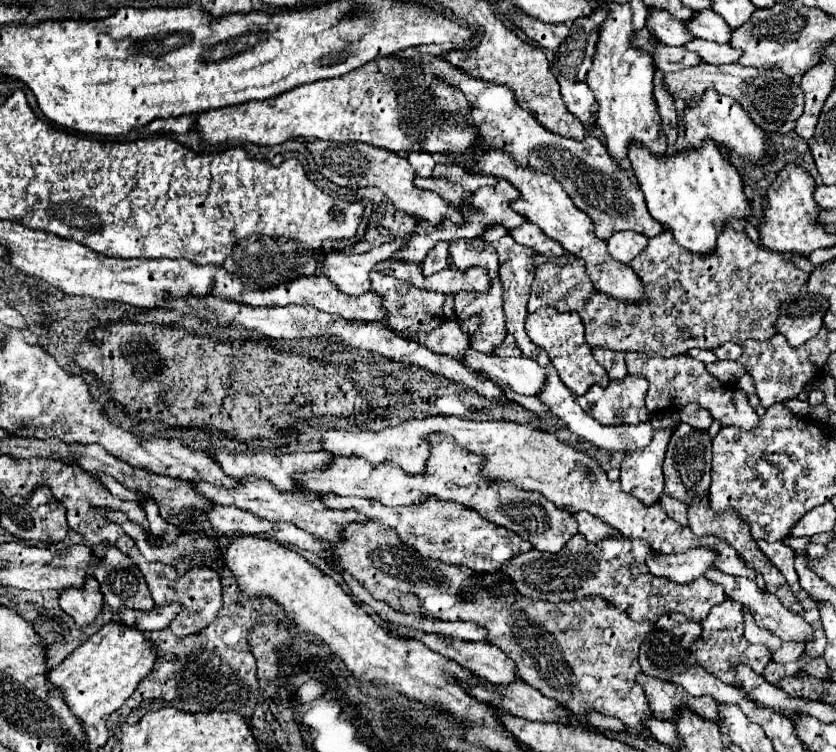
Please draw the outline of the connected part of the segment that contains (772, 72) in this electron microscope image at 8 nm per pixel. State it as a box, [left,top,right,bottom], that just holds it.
[666,63,804,133]

